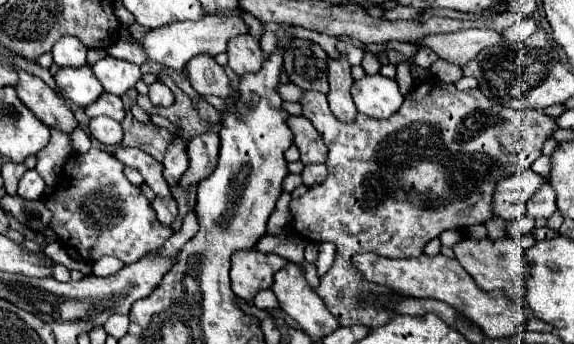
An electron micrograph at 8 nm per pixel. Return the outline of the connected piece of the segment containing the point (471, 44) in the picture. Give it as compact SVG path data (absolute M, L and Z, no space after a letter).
M465 29L457 33L445 33L445 35L433 35L425 37L419 47L431 47L441 59L451 61L459 67L475 59L479 51L485 47L495 47L503 43L503 35L499 31L491 29Z

